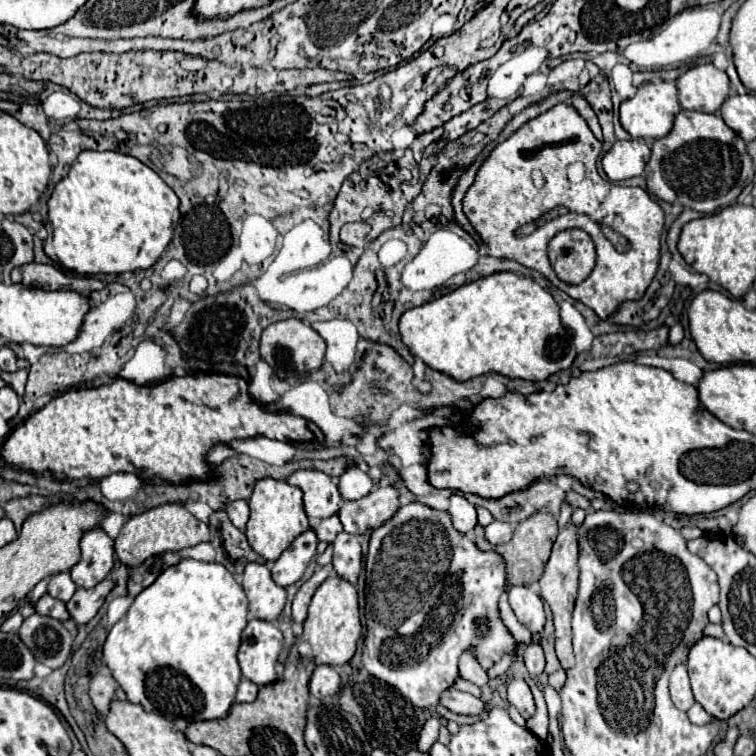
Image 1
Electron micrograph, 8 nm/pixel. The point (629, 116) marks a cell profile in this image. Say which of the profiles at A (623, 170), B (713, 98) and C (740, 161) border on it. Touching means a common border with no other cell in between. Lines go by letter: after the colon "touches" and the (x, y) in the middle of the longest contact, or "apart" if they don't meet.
A: touches (640, 138)
B: touches (678, 95)
C: touches (671, 128)

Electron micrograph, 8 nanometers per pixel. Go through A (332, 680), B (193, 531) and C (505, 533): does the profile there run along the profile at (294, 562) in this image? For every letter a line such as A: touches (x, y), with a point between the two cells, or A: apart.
A: apart
B: apart
C: apart

